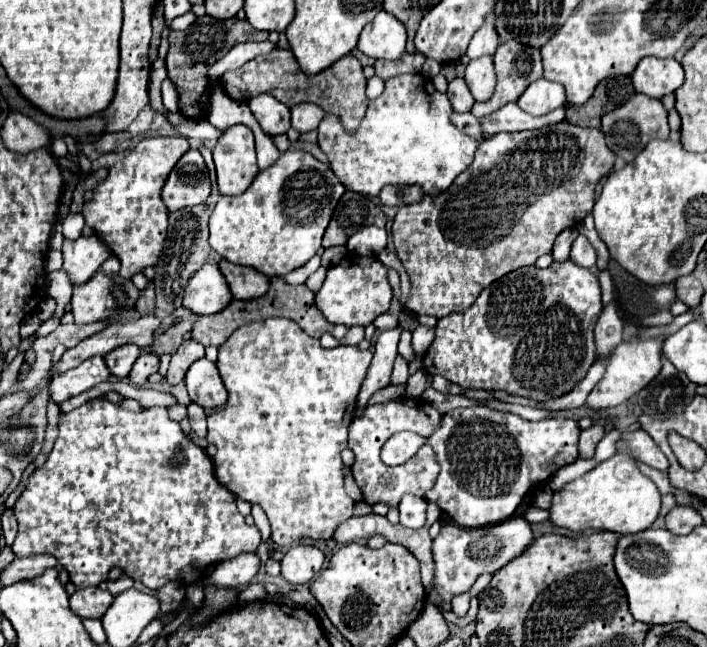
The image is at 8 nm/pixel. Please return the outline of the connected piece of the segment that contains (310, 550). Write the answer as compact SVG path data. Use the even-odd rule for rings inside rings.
M295 545L281 559L281 575L289 583L309 583L323 567L325 555L313 545Z

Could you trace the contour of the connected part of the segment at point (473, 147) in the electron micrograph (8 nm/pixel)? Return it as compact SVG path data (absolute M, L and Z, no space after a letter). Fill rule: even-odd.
M401 75L401 77L393 77L385 81L383 95L369 101L367 115L363 117L361 125L353 133L349 133L345 125L341 125L339 117L333 117L331 113L327 113L317 129L319 131L317 145L327 155L329 165L333 173L337 175L337 179L349 191L377 197L385 185L415 185L415 183L421 185L425 193L445 191L453 183L453 179L471 165L479 145L473 137L463 135L451 123L451 115L453 115L453 109L447 95L437 91L431 81L427 89L427 79L423 75Z

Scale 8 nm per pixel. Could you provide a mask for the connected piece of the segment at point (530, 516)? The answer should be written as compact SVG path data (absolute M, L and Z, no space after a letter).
M529 507L527 513L525 513L525 519L529 523L543 523L549 519L549 511L545 509L539 509L539 507Z

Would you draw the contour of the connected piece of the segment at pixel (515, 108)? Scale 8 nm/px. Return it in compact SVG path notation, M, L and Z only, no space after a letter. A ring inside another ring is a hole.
M509 103L509 105L503 105L501 109L497 109L495 113L483 117L481 127L483 127L483 133L487 137L491 137L501 131L539 129L539 127L545 127L551 123L559 123L563 119L565 119L565 107L559 107L547 115L541 115L541 117L533 117L533 115L521 111L517 103Z

